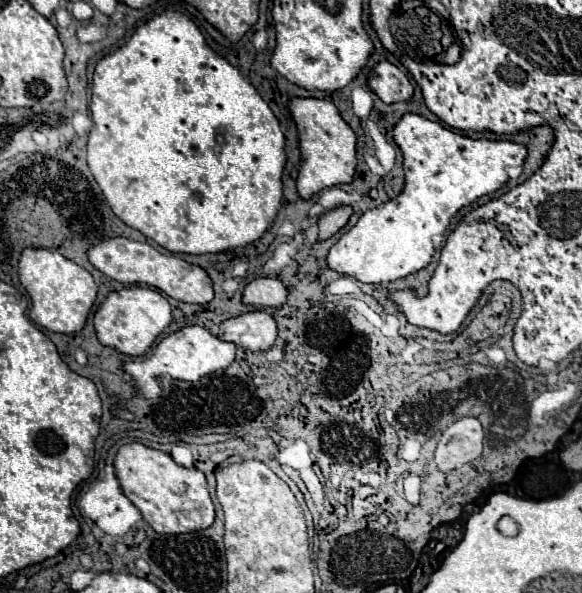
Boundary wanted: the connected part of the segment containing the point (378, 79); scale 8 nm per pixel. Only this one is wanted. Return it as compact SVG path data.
M386 60L374 66L372 76L368 78L368 88L386 104L408 100L414 92L408 76Z

